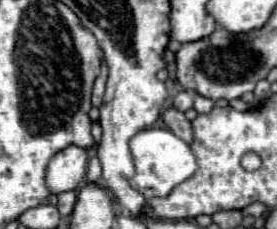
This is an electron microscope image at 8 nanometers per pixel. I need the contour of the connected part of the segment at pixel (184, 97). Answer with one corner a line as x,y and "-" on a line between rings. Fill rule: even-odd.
179,92
175,98
173,98
173,106
175,108
179,108
181,112
185,112
185,110
189,110
191,106
193,106
193,96
189,94
189,92

